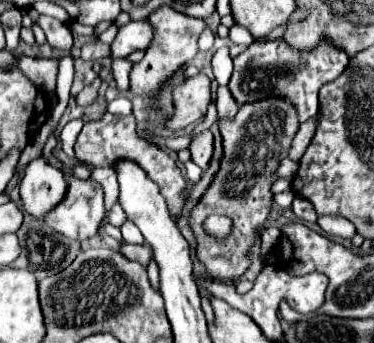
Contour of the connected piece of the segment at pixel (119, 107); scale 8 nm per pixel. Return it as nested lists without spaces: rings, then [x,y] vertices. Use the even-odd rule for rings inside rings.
[[[118,97],[116,101],[112,101],[112,103],[108,105],[108,111],[110,111],[112,115],[126,117],[126,115],[132,113],[132,103],[130,103],[130,99],[126,99],[126,97]]]

